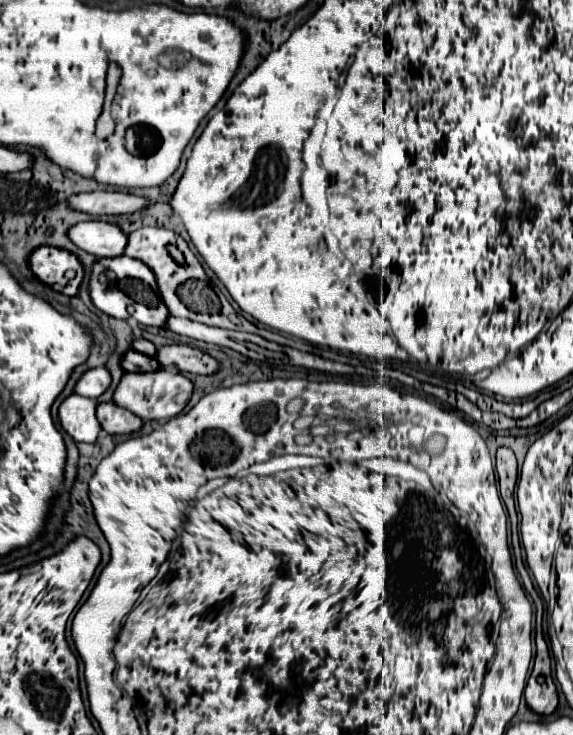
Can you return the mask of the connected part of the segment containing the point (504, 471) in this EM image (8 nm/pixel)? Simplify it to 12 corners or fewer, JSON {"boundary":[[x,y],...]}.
{"boundary":[[508,447],[496,453],[500,495],[514,511],[516,457]]}

